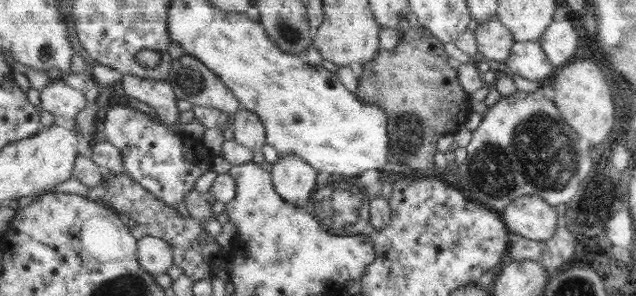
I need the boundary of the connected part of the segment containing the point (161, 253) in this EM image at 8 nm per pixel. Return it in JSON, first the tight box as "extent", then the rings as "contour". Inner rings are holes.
{"extent":[139,236,174,274],"contour":[[[157,236],[139,238],[139,259],[146,271],[164,274],[174,266],[174,249],[170,241]]]}

